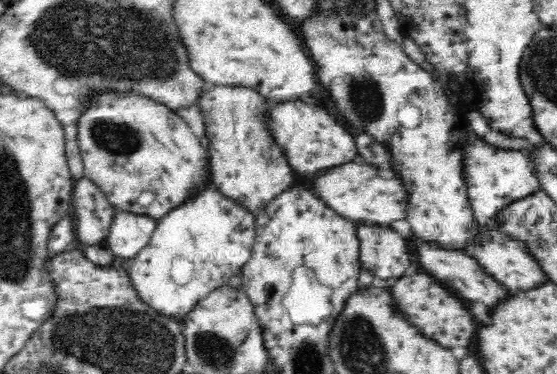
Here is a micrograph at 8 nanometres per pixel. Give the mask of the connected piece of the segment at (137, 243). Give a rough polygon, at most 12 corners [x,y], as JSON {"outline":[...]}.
{"outline":[[117,210],[105,242],[114,257],[133,259],[157,221]]}

